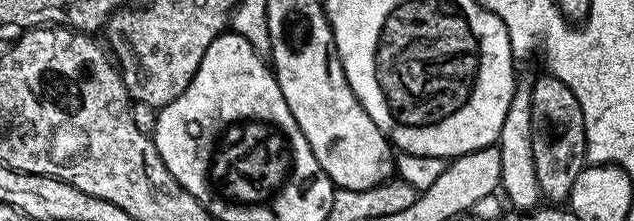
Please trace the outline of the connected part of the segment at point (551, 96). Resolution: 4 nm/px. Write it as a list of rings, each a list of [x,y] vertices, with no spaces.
[[[549,75],[532,81],[532,163],[536,163],[539,194],[550,203],[569,202],[572,183],[588,165],[584,111],[580,111],[572,87]]]

